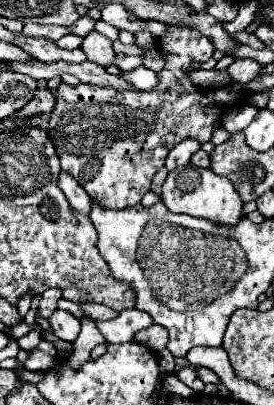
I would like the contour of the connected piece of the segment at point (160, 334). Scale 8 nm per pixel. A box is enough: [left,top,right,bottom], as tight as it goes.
[133,325,169,353]

